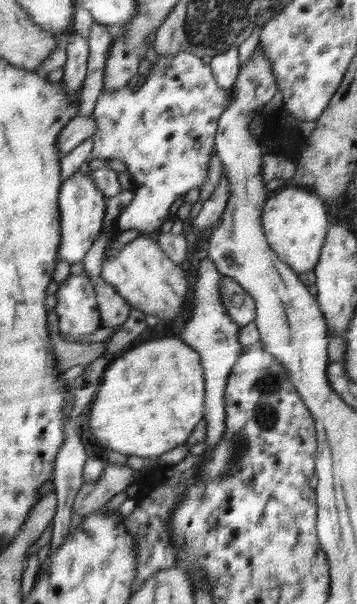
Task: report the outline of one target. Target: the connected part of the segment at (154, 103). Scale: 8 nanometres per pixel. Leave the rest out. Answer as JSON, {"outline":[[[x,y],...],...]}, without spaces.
{"outline":[[[180,52],[167,56],[153,55],[152,62],[148,78],[134,90],[104,90],[100,94],[94,111],[96,133],[92,137],[93,150],[87,157],[88,161],[119,159],[125,163],[132,177],[134,198],[119,213],[116,226],[120,230],[136,229],[147,234],[159,231],[169,218],[170,206],[178,197],[206,183],[214,153],[217,123],[230,100],[226,88],[220,88],[216,83],[210,65],[204,64],[196,54]]]}

